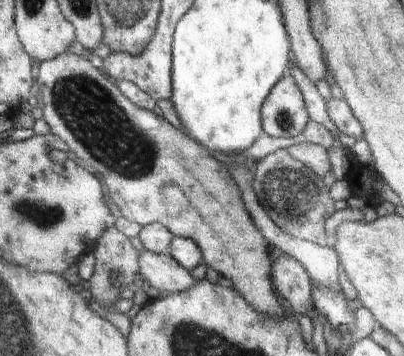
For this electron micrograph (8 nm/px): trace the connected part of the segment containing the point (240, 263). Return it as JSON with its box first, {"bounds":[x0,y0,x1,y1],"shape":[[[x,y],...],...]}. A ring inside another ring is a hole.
{"bounds":[36,53,287,317],"shape":[[[62,53],[61,56],[54,58],[53,60],[46,60],[45,62],[40,62],[36,71],[38,72],[38,95],[37,100],[42,105],[42,117],[46,119],[48,125],[50,125],[51,133],[62,137],[62,141],[76,141],[78,145],[82,145],[84,149],[88,149],[88,145],[94,145],[94,155],[102,165],[104,165],[104,175],[102,175],[102,181],[104,185],[108,187],[107,195],[111,198],[114,211],[121,217],[125,217],[126,220],[138,223],[138,225],[146,226],[150,223],[158,223],[159,225],[164,225],[166,229],[172,233],[172,236],[177,236],[181,238],[190,239],[196,243],[196,246],[201,251],[202,262],[204,262],[208,267],[214,269],[220,274],[223,282],[228,281],[231,287],[234,287],[238,293],[242,293],[242,297],[248,301],[248,305],[254,305],[254,309],[258,309],[260,313],[268,313],[270,317],[282,317],[284,309],[287,307],[280,303],[280,296],[277,294],[276,287],[272,283],[272,263],[274,259],[268,255],[268,243],[266,239],[260,235],[260,231],[256,229],[256,225],[252,223],[248,211],[244,209],[242,205],[242,197],[240,197],[240,191],[238,191],[238,185],[236,181],[228,175],[228,171],[212,157],[208,155],[206,149],[202,149],[196,141],[192,141],[188,135],[184,135],[180,129],[176,129],[164,119],[158,112],[146,111],[140,109],[136,105],[133,105],[118,89],[116,83],[112,81],[107,75],[101,70],[96,69],[94,65],[89,61],[88,54],[80,53]]]}

